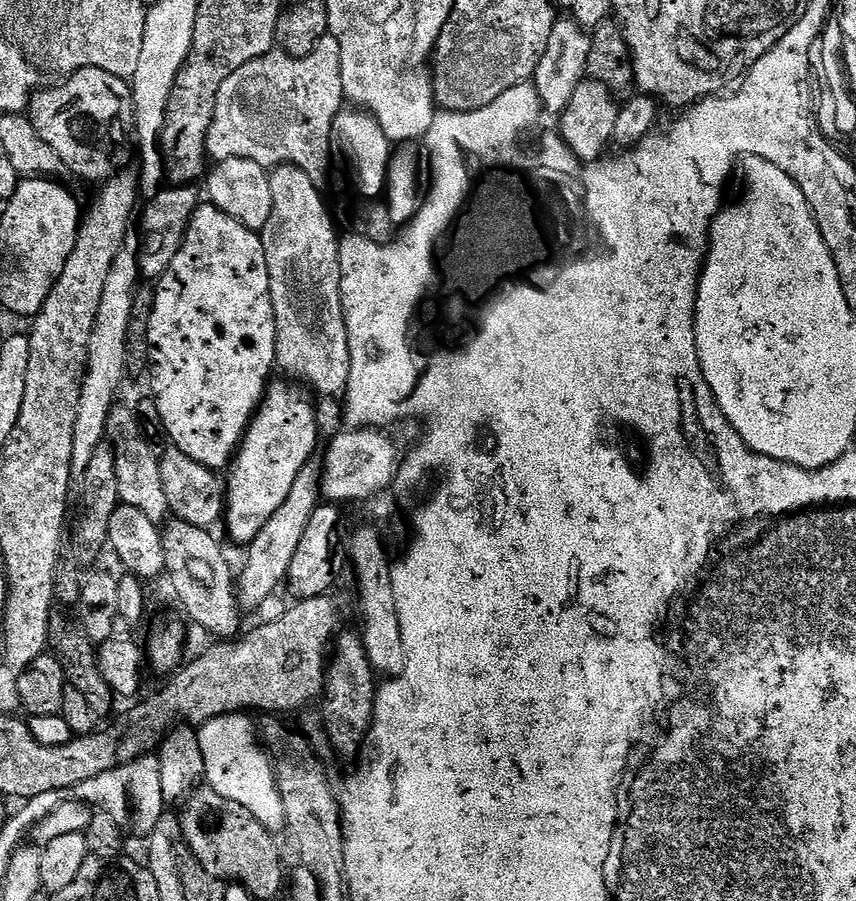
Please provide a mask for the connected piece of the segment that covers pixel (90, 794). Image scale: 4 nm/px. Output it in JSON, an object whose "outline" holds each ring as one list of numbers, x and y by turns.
{"outline":[[157,755,143,756,132,763,121,764,112,771,106,771,97,778,88,782,80,783,73,791,73,799,84,802,91,807,101,808,111,815,118,823,124,824,130,816,132,804,132,820,130,822,133,830,138,834,150,836,159,829,160,818,164,812,165,785,161,778,161,764]]}

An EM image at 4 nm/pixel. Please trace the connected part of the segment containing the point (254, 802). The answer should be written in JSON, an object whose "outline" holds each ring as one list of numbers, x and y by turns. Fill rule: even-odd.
{"outline":[[240,714,208,721,198,728,207,787,217,791,229,805,243,810,276,834,285,827,283,803,276,788,273,765,260,753,261,741,252,724]]}

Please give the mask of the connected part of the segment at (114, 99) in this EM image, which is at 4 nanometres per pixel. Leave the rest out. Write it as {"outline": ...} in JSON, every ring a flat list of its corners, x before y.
{"outline":[[87,68,55,88,37,92,32,97,30,119,42,142,80,180,100,186,127,165,124,163,128,160,128,147,134,144,136,126,129,81,104,70]]}

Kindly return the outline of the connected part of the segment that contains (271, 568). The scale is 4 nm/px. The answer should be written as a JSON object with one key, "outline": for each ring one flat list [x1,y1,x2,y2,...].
{"outline":[[313,458,302,466,298,478,294,478,294,486,290,486,290,494,282,506,270,518,270,522,254,538,248,552,248,565,238,572,238,604,241,609,256,608,263,600,272,596,276,587,285,583,290,572,291,559,294,558,295,550,302,541,303,531,307,523,321,503,321,477,322,464,319,459]]}

